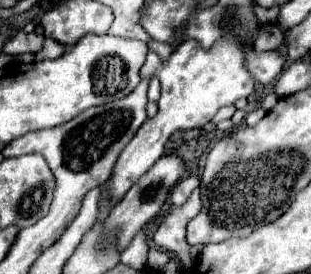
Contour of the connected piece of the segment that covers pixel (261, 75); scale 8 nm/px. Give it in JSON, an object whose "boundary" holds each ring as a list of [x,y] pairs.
{"boundary":[[[254,49],[248,51],[248,61],[246,67],[254,75],[254,79],[262,85],[272,83],[284,69],[286,57],[278,51],[266,51],[266,53],[256,53]]]}

